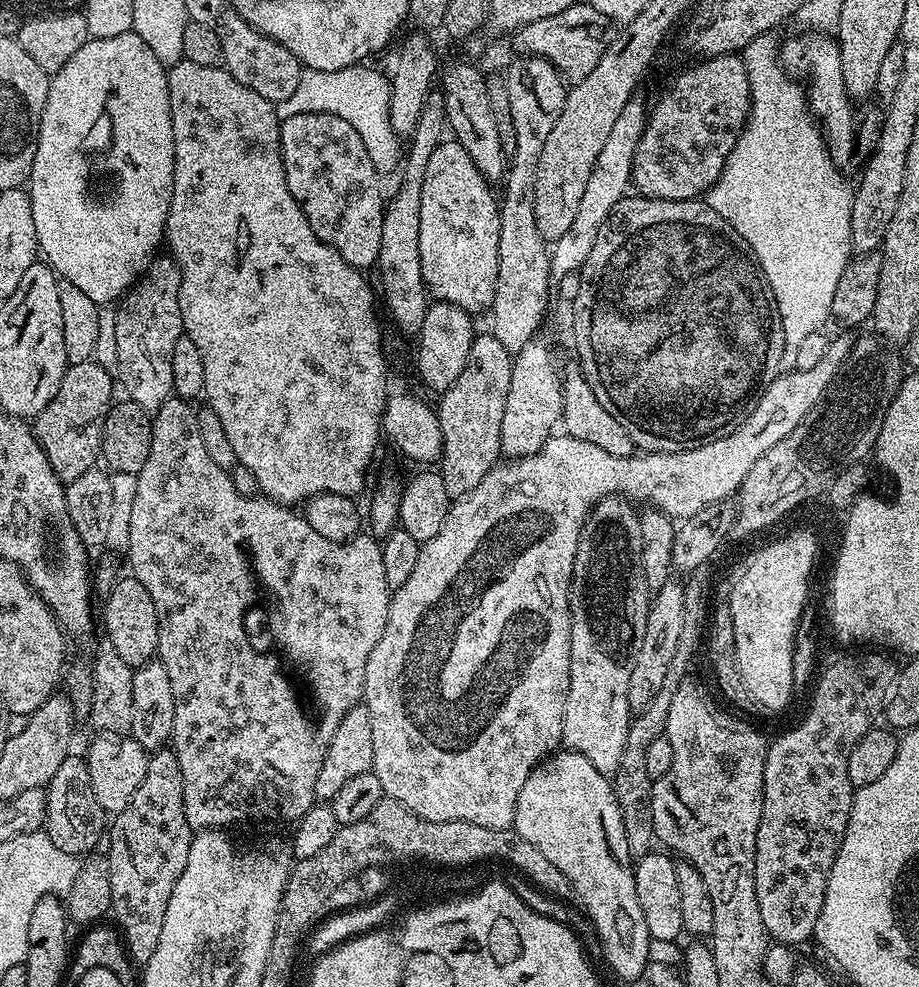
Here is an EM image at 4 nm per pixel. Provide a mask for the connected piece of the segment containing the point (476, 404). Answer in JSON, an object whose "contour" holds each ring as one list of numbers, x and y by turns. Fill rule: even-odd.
{"contour":[[491,334,485,336,477,335,470,346,470,358,458,374,454,386,447,388,445,392,439,393,436,417,442,426,442,446,444,453,438,461,438,471,442,474,442,483,446,486,446,494,453,502,460,500,492,468,492,465,501,459,502,449,500,447,500,431,502,430,502,410,506,406,506,390,510,390,510,370,512,369,512,356,498,342,498,338]]}

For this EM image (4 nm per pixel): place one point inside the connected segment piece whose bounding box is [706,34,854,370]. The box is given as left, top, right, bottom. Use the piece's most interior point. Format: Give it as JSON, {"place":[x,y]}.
{"place":[780,189]}

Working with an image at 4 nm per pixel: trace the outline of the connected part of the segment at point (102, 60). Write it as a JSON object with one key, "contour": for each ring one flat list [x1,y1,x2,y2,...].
{"contour":[[130,31,126,34,118,34,115,38,102,38,101,40,90,38,84,43,82,50,78,50,78,54,74,54,74,58,70,58,70,62,62,66,62,70,51,73,46,94,46,106,42,110,38,146,34,154,30,191,34,206,36,242,43,259,54,269,60,280,78,286,78,290,85,292,95,304,108,306,119,301,124,293,148,271,149,264,152,263,158,252,156,247,159,244,161,247,164,240,164,227,174,194,174,130,170,118,170,94,168,93,166,66,158,62,158,58,154,58,150,46,146,46,146,42,142,42,142,38,138,38,136,32]]}

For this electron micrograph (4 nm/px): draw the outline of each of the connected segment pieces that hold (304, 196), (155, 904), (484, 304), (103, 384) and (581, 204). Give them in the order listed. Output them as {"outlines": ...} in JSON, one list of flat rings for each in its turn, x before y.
{"outlines":[[[294,114,280,121,280,153,284,159,286,186,290,186,290,194,294,194,302,206,310,222,310,230,314,230,322,242,338,250,338,254,342,254,350,266,361,270,371,269,378,258,378,250,382,247,382,218,386,196,385,193,380,193,381,173,376,171,374,162,370,162,370,154,366,154,366,146,362,138,358,138,358,130,354,130,346,118,338,118,334,114]],[[165,746,149,755,142,786,134,790,134,798,126,802,126,810,115,813,113,820,116,821,113,824,111,821,106,849,110,862,110,916,128,949,129,960,133,965,143,966,154,958,154,950,162,942,166,906,170,906,174,882,186,870,194,835,194,829,186,822,182,766,178,766,171,747]],[[441,142,434,150,434,154,430,158,430,166,426,166,426,174,422,182,422,206,420,207,420,233,418,234,418,242,420,243,420,253,422,254,422,278,424,279,424,284,428,287,429,293,431,293,437,301,445,304,453,304,473,314,479,314,483,308,484,311,491,309,496,287,498,286,500,205,498,203,497,193,495,196,488,188,491,188,490,181,478,170,478,166,474,166,474,162,470,159,470,154,466,154,466,150,462,150,462,146,455,142]],[[95,358,69,364,64,371,62,386,58,386,58,394,54,394,46,410,34,418,36,441,42,446,50,466,54,466,54,474,58,474,60,480,74,480,86,474,86,470,97,467,101,459,102,426,114,403,112,380,114,384,113,373]],[[633,98,610,129,610,134,598,154,598,159,594,162,594,170,590,170,590,182,586,182,586,191,583,192,578,202,578,214,574,214,574,222,570,222,566,234,562,234,562,238,558,238,551,245,553,281,557,282,564,275,579,273,586,258,590,258,594,238,598,238,598,230,602,230,610,210,614,210,616,203,629,195,634,154,638,150,638,142,644,133,648,113,649,109,646,104,644,108,640,98]]]}

